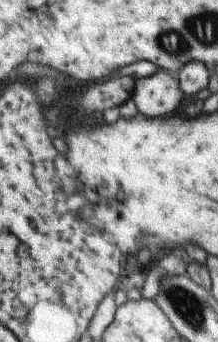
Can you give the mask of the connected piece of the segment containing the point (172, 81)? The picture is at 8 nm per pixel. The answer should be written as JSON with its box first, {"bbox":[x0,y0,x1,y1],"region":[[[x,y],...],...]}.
{"bbox":[132,67,187,117],"region":[[[157,67],[151,76],[136,80],[132,97],[140,113],[148,117],[175,114],[187,99],[180,89],[179,77],[162,67]]]}

